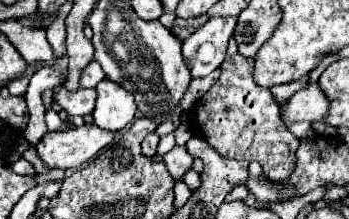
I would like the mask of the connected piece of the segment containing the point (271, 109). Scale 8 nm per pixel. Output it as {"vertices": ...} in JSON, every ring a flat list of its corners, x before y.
{"vertices":[[230,39,228,57,220,67,220,77,208,93,204,93,190,111,190,129,204,137,222,157,258,161,270,181,282,181,294,171,294,155,300,139,296,139,280,119,280,107,266,87,254,83,254,61,238,55,236,41]]}

